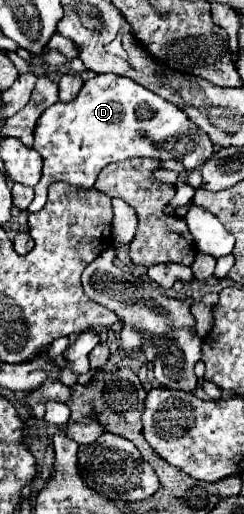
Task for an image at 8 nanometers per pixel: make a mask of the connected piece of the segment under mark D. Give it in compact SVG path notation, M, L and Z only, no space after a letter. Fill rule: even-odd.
M95 74L89 80L85 80L85 84L83 84L81 92L75 96L75 100L71 100L71 102L59 100L59 104L53 104L51 108L47 108L41 114L41 118L37 120L33 148L43 158L43 176L41 176L39 184L35 186L35 198L27 208L29 212L37 212L45 206L47 188L53 182L67 182L77 188L93 188L99 172L107 164L117 162L117 160L127 160L127 158L135 158L135 156L151 156L157 160L173 158L173 160L179 160L185 166L185 170L189 172L189 170L195 170L201 164L205 164L209 160L209 156L213 154L209 136L205 136L205 132L201 132L201 128L197 128L197 124L193 124L185 116L185 112L175 108L175 104L155 96L147 88L139 86L137 82L133 82L125 76L117 76L117 74Z

